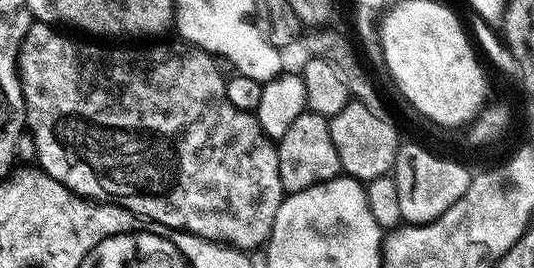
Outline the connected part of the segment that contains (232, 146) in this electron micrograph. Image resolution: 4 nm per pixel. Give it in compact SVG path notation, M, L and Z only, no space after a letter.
M34 20L18 49L18 79L26 105L26 130L29 137L30 134L34 137L34 150L38 153L37 165L40 169L81 198L123 206L125 210L145 218L147 222L159 222L173 230L187 230L189 234L206 238L210 242L221 242L236 250L254 252L257 246L258 249L265 247L284 197L280 184L278 148L275 139L262 131L257 117L251 111L236 108L232 105L232 100L228 100L227 75L222 74L218 67L219 59L206 50L181 40L162 40L157 44L99 44L94 40L77 42L69 36L74 37L49 22Z

